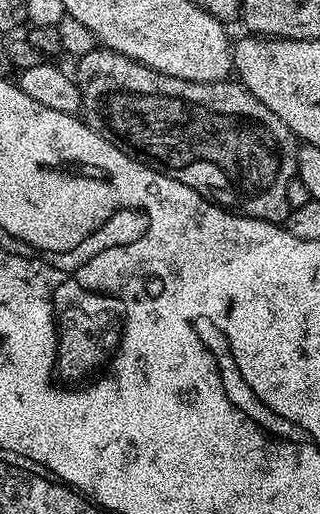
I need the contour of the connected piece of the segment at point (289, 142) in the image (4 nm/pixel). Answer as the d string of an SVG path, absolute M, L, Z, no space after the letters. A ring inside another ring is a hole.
M101 46L92 49L88 54L77 57L76 64L78 64L76 79L78 89L82 95L82 111L80 116L91 130L96 134L100 134L100 138L112 142L121 152L130 153L134 159L139 160L141 164L147 164L152 170L156 170L176 182L184 182L184 186L196 190L201 196L205 196L207 200L212 200L215 204L220 204L227 210L233 210L235 213L243 216L250 216L253 220L266 220L269 224L281 225L285 221L288 215L288 205L286 202L288 182L296 179L300 144L293 130L284 122L280 122L280 118L276 118L276 114L272 114L272 110L268 110L268 106L264 106L264 102L260 102L248 89L242 87L241 83L233 82L234 84L230 84L231 81L229 79L217 80L216 82L192 82L184 78L172 78L162 72L152 70L147 64L136 62L130 56L113 52L112 49ZM198 116L215 116L218 120L242 120L242 124L258 124L258 128L262 128L262 124L266 124L266 120L270 120L270 124L274 124L274 128L278 128L278 132L274 133L278 136L278 156L270 156L270 160L266 160L266 152L254 152L254 148L246 148L246 144L222 144L222 140L214 140L214 136L218 136L218 132L198 132L198 128L190 128L190 125L195 120L198 120Z

